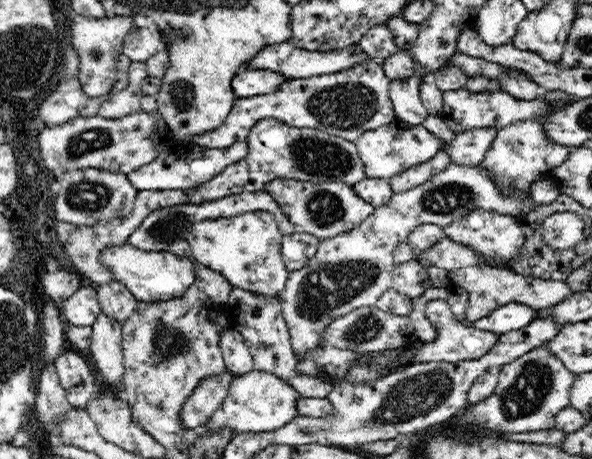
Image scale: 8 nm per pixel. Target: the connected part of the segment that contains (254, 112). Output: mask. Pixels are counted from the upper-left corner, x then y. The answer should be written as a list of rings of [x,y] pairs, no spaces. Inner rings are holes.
[[[372,57],[340,72],[305,79],[287,79],[275,92],[235,100],[225,122],[209,132],[193,136],[191,144],[203,148],[229,148],[232,144],[245,141],[257,122],[269,118],[295,128],[319,129],[355,143],[364,132],[396,120],[388,93],[391,83],[380,61]]]

